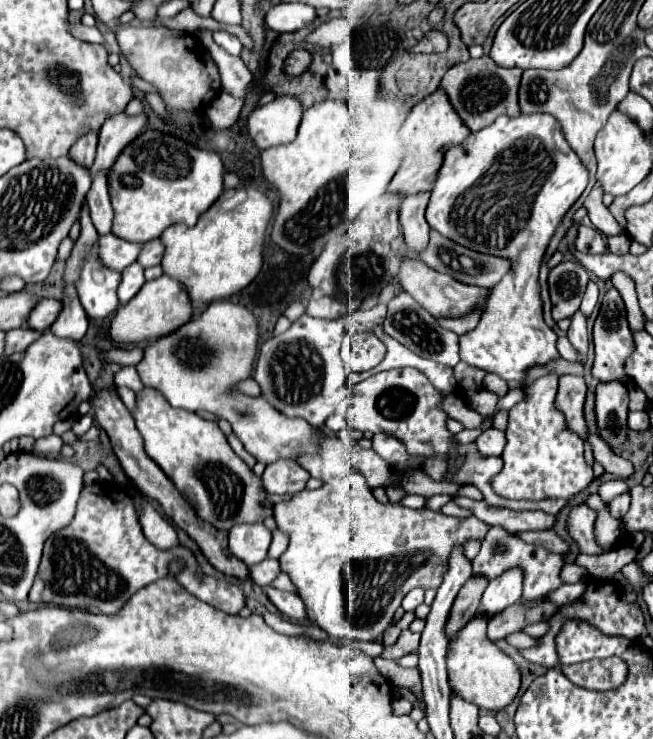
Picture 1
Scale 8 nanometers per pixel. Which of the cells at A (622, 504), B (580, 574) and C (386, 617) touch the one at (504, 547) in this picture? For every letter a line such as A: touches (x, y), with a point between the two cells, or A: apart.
A: apart
B: touches (559, 574)
C: touches (486, 534)

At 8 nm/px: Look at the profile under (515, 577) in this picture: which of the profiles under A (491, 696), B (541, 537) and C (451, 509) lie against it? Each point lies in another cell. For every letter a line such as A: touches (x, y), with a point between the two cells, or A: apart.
A: touches (484, 614)
B: apart
C: apart

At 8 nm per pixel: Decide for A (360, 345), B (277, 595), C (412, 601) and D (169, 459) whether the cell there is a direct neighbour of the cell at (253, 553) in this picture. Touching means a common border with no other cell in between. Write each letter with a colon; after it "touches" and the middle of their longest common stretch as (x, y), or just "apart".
A: apart
B: apart
C: apart
D: touches (245, 522)

